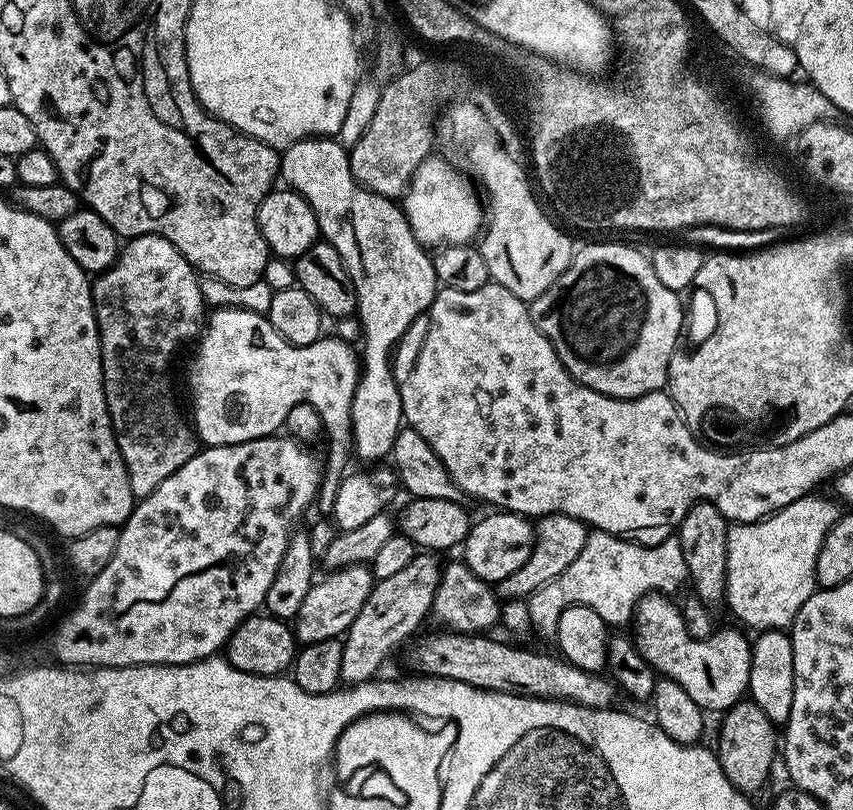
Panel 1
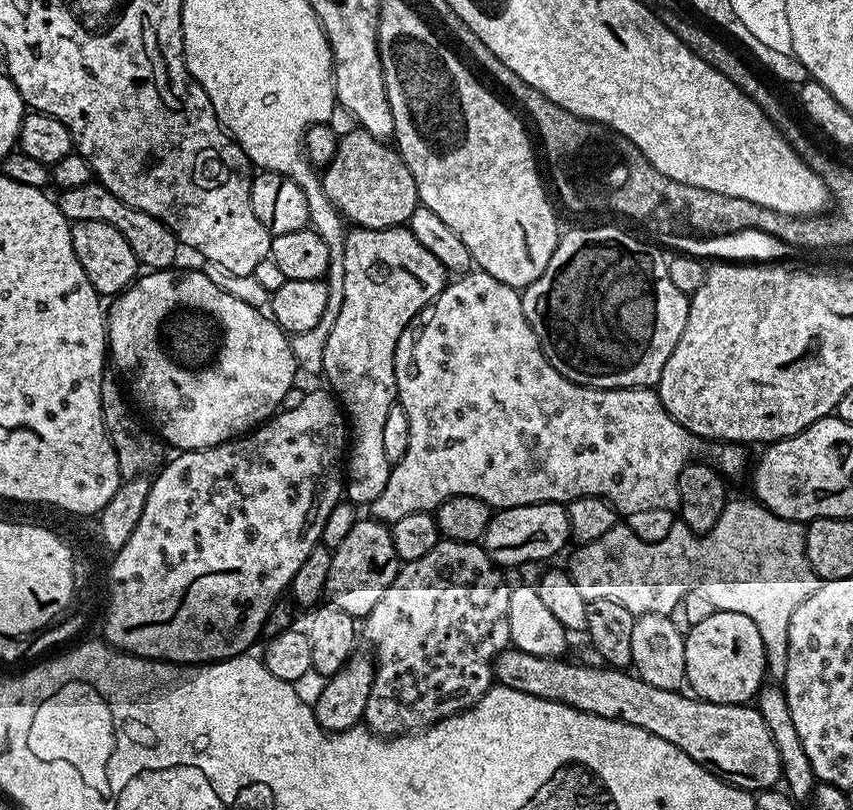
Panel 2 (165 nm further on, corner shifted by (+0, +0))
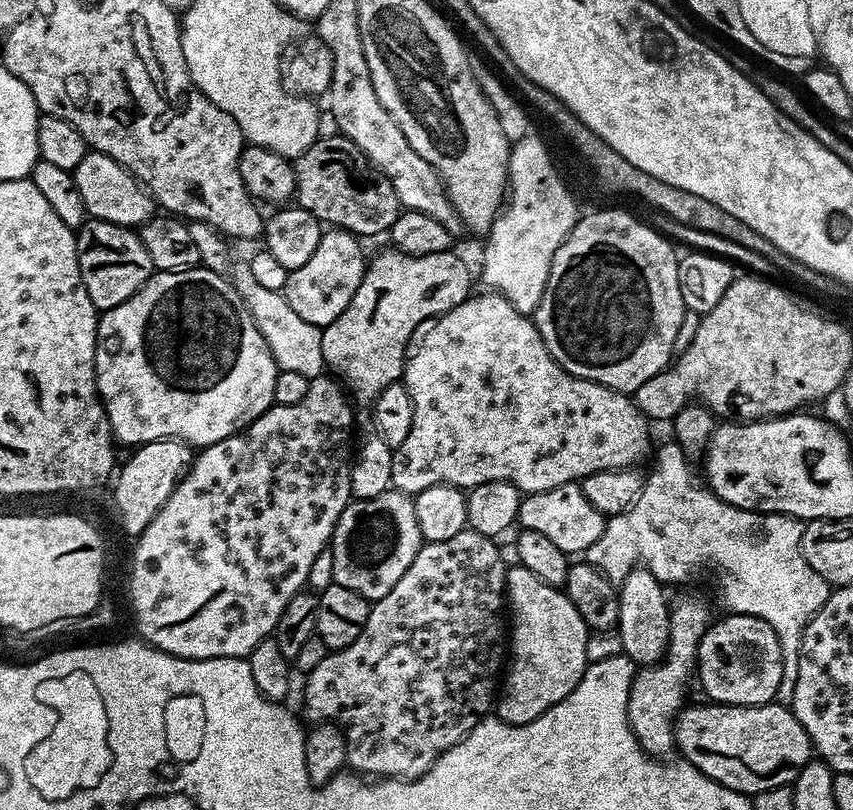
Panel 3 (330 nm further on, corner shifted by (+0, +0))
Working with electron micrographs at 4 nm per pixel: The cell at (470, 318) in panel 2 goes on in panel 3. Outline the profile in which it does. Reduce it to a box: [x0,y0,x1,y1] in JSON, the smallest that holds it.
[390,290,650,494]

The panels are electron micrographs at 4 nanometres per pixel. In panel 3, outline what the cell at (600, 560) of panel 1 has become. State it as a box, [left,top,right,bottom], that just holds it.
[582,443,830,705]

